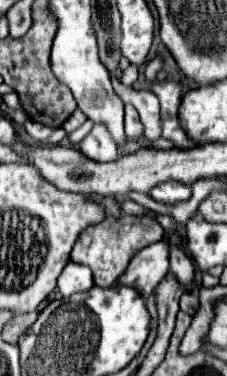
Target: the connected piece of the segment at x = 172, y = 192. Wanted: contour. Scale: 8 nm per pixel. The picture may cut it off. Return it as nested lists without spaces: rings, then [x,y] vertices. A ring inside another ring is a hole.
[[[165,181],[165,183],[155,185],[149,191],[149,197],[159,203],[165,203],[165,205],[177,205],[177,203],[187,201],[191,197],[191,187],[177,183],[177,181]]]

